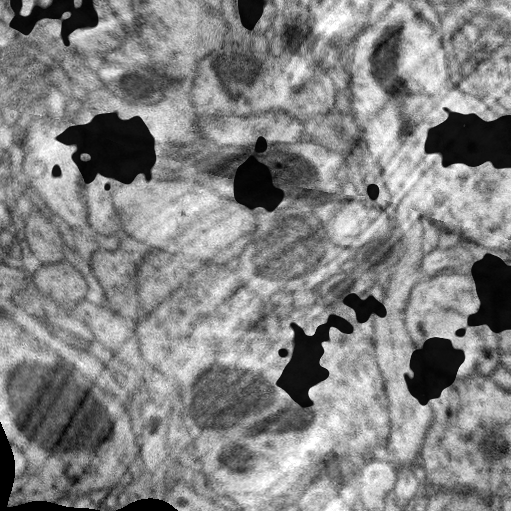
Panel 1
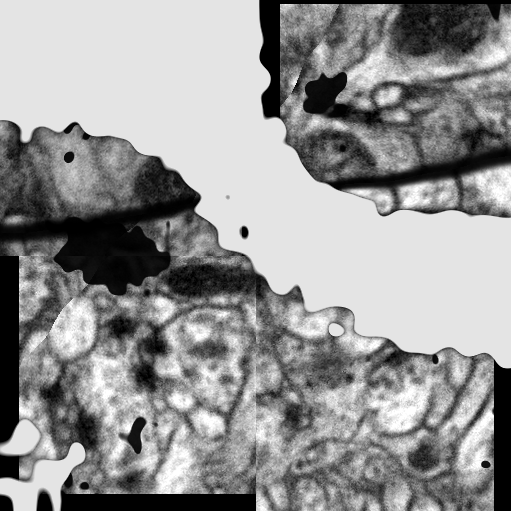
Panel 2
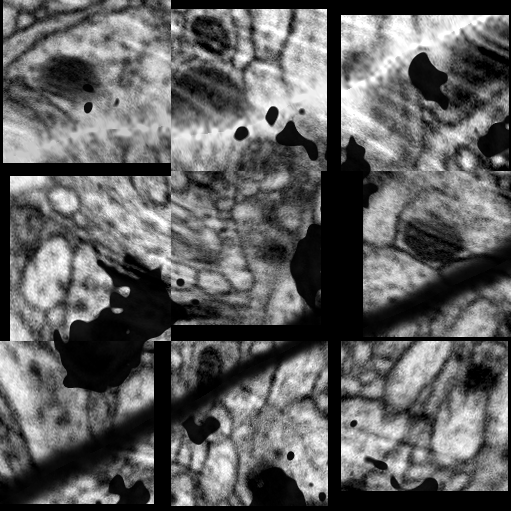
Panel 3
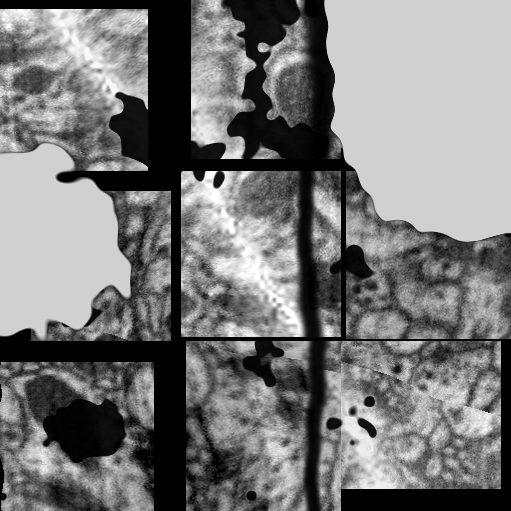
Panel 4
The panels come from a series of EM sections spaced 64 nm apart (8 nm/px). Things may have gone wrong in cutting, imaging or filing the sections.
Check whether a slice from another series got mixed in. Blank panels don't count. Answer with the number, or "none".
1

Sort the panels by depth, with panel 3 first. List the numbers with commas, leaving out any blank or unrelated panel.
3, 4, 2

